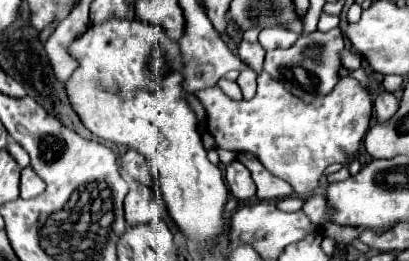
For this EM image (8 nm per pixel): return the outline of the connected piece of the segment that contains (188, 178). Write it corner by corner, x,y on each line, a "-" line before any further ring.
109,18
101,24
89,24
85,34
81,34
67,46
67,52
79,62
79,66
65,82
65,94
85,128
101,140
133,148
147,158
149,168
157,178
169,216
175,220
183,234
199,242
221,236
227,188
221,170
207,158
207,150
197,130
195,112
185,100
181,74
183,56
179,42
171,40
161,26
147,24
137,18

